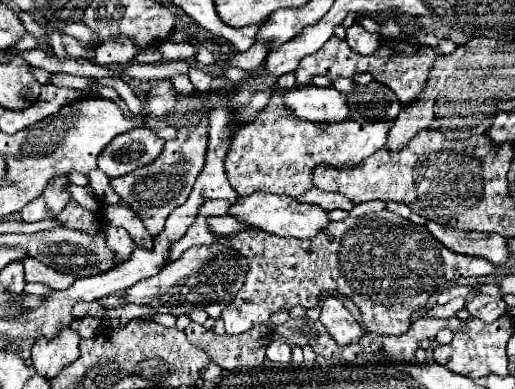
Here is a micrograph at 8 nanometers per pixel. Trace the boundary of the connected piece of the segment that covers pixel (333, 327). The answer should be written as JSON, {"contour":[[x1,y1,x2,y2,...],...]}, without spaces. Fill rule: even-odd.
{"contour":[[333,295,323,301,319,319,325,325,327,333,335,339,337,345,349,345,351,341,359,341,363,337,361,325]]}

